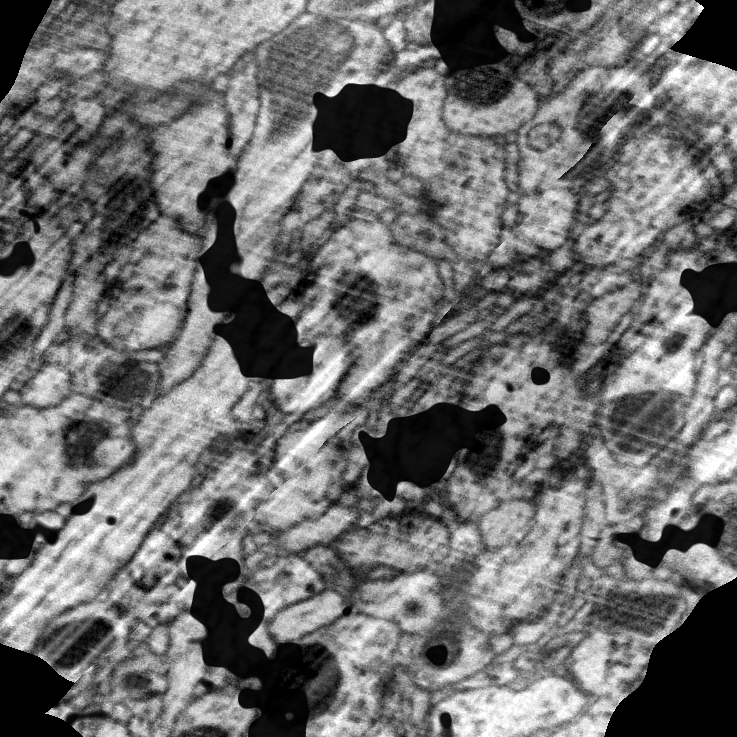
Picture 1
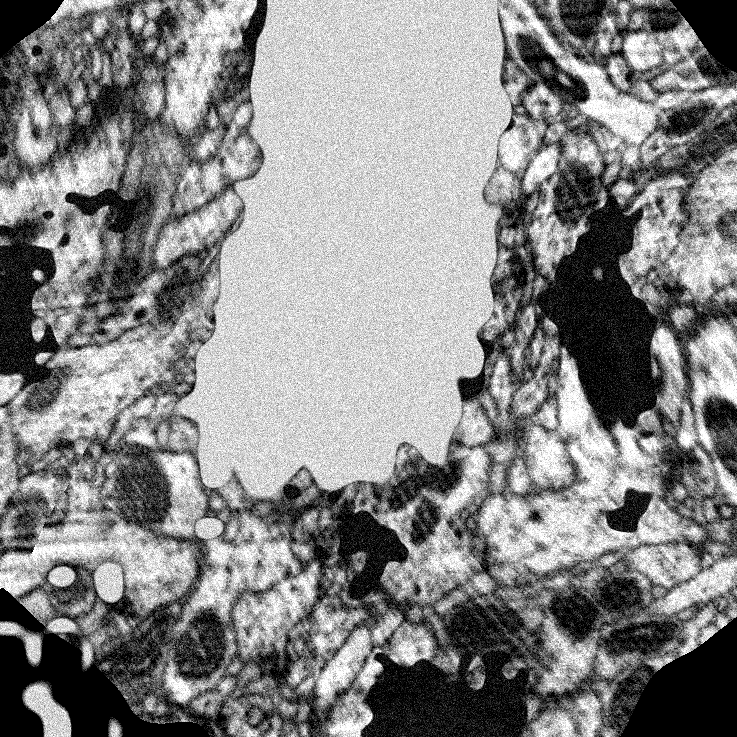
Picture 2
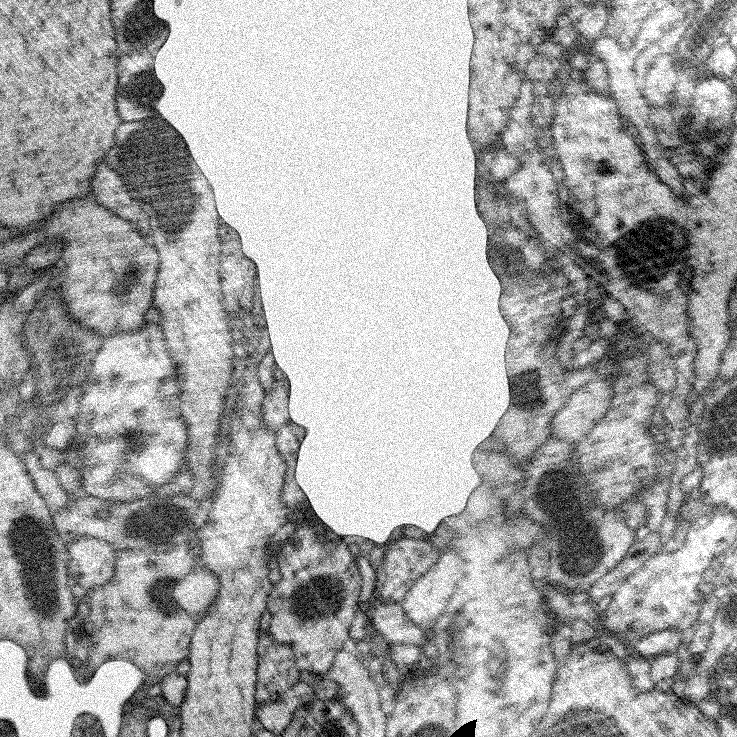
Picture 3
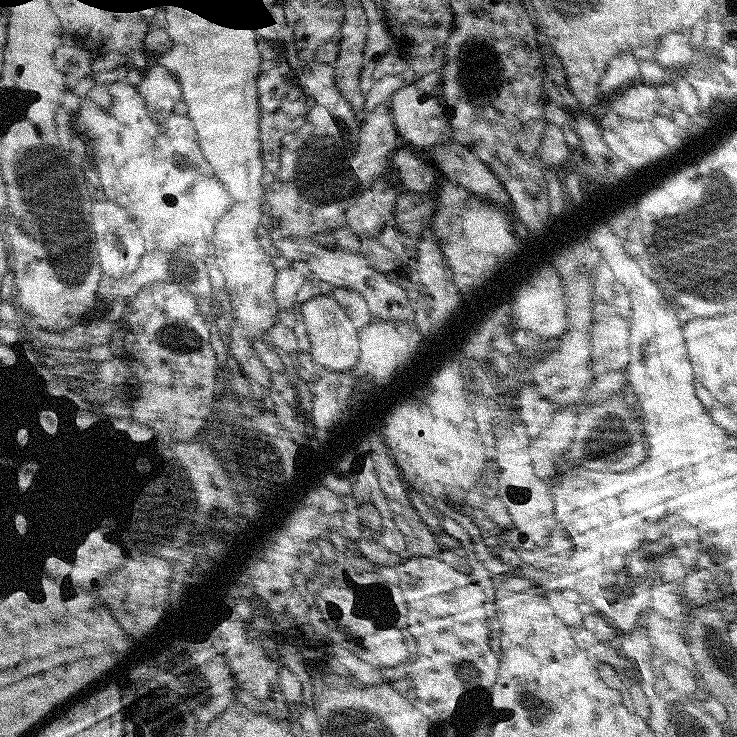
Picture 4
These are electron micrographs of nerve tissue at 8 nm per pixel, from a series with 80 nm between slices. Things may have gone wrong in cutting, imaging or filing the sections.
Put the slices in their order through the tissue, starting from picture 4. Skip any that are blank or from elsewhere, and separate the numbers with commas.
4, 3, 1, 2

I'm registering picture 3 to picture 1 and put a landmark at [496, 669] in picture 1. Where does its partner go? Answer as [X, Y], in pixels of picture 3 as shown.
[645, 543]

